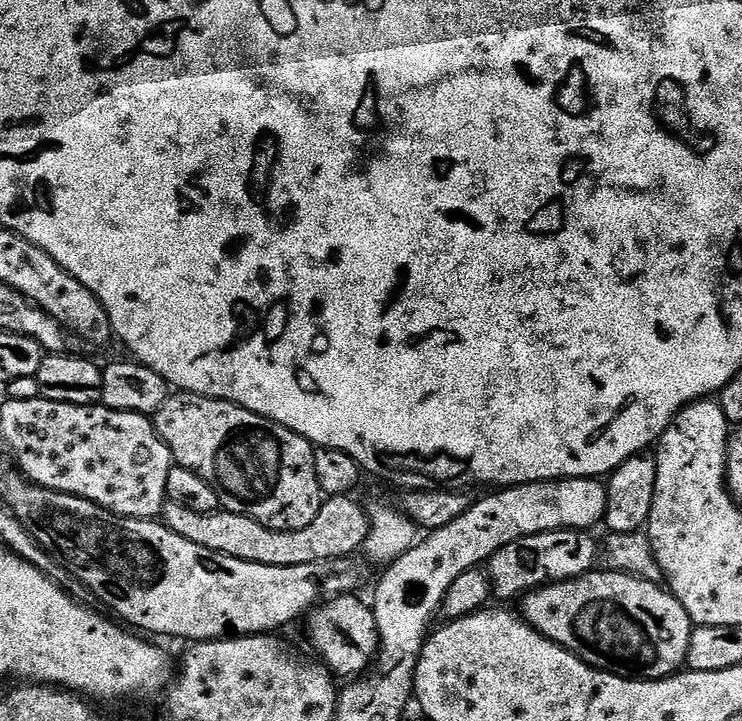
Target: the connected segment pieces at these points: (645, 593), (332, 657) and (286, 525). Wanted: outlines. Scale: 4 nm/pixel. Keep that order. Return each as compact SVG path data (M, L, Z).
M593 570L573 580L546 584L527 593L523 600L522 618L531 628L558 642L558 646L570 650L592 668L638 680L662 680L685 667L694 625L675 596L660 584L627 576L624 572Z
M359 595L333 596L316 605L307 613L308 636L316 647L329 672L348 678L360 678L373 667L380 650L380 635L375 622L375 614L367 603L359 600Z
M177 391L154 414L156 433L166 442L173 461L179 467L196 472L218 494L220 508L226 512L242 514L262 522L270 530L293 532L306 530L326 499L318 486L318 474L314 471L316 448L306 438L286 430L273 420L262 418L250 410L231 404L228 400L215 400L193 392Z

